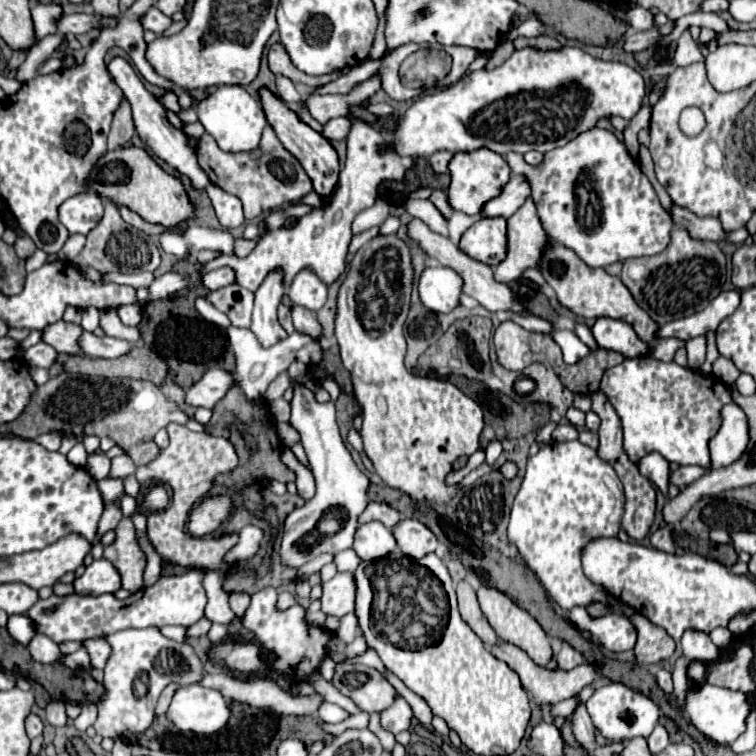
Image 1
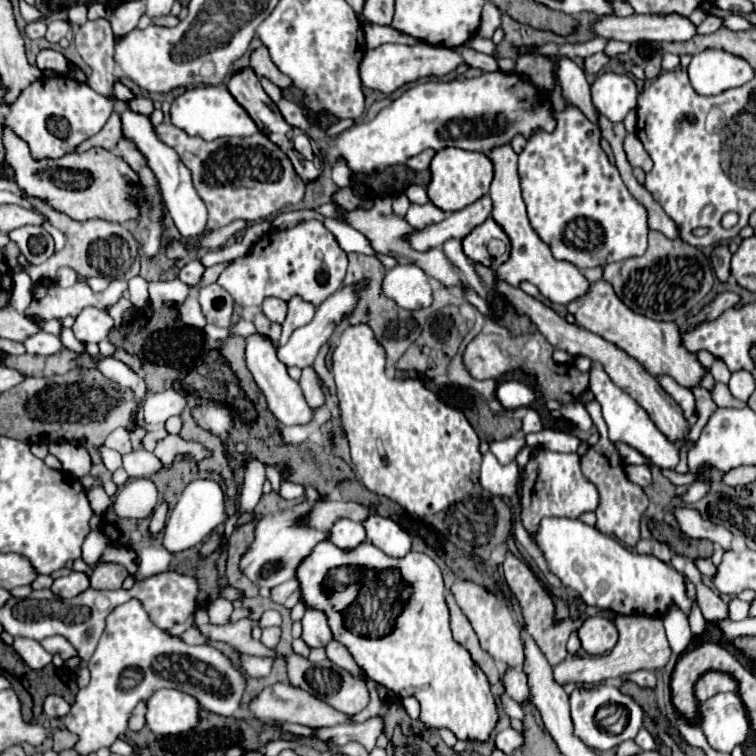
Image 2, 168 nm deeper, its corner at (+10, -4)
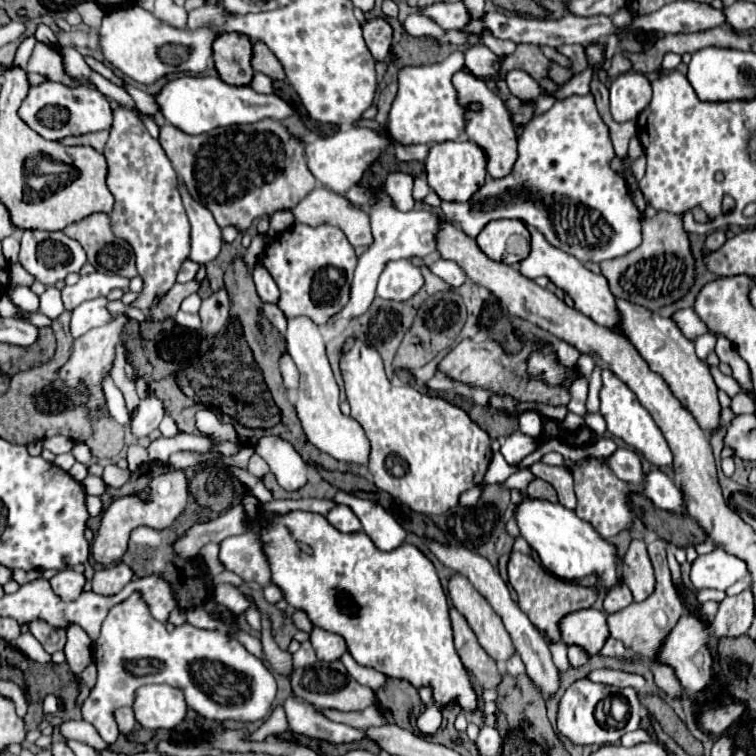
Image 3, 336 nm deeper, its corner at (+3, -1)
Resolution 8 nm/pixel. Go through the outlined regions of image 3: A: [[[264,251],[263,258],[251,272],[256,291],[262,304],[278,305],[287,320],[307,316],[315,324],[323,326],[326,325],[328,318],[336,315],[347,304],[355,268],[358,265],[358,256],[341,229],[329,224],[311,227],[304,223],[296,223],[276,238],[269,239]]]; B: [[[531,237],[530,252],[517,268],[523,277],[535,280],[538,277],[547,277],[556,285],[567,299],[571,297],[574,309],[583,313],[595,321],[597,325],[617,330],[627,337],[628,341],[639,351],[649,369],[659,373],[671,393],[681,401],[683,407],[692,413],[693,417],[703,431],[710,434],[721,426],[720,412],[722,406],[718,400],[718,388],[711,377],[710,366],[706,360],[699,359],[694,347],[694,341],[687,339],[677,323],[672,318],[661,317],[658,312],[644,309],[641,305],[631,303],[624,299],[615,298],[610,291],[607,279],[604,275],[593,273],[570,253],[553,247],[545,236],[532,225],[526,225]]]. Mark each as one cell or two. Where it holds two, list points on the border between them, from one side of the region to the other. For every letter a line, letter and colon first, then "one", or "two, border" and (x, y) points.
A: two, border (260, 262), (276, 284), (279, 292), (278, 304)
B: two, border (616, 298), (614, 304), (618, 312), (618, 318), (615, 328)

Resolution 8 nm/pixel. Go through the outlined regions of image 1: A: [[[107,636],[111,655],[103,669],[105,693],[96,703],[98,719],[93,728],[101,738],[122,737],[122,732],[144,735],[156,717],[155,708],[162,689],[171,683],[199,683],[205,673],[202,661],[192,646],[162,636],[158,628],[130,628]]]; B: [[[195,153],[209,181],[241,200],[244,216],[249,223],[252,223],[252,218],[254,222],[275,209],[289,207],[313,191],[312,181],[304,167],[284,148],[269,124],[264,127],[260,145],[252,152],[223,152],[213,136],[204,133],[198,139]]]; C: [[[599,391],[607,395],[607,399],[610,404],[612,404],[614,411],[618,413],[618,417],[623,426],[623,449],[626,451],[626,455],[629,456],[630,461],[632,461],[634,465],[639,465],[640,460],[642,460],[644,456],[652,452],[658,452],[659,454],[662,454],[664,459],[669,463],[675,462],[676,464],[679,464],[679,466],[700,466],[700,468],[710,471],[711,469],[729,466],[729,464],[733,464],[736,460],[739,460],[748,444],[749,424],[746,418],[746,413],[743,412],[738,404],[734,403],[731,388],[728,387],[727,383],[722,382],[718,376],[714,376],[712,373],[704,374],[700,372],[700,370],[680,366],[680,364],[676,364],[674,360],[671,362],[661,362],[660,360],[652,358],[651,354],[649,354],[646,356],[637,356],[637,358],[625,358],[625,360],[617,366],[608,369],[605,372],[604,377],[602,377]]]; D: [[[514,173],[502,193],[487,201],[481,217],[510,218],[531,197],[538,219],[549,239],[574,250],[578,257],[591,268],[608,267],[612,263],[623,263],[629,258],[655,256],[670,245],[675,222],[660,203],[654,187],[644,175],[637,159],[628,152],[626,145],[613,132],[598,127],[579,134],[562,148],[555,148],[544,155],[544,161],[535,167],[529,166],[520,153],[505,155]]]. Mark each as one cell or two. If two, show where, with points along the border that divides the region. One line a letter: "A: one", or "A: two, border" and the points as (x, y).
A: one
B: one
C: two, border (733, 403), (727, 403), (721, 409), (721, 422), (717, 431), (708, 442), (711, 468)
D: two, border (514, 173), (523, 174), (529, 181), (531, 196)

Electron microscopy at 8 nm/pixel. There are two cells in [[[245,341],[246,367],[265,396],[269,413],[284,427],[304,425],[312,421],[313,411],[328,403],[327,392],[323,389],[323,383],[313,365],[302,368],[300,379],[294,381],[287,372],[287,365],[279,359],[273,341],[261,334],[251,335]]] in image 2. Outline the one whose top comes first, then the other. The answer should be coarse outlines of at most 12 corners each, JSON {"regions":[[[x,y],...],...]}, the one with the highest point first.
{"regions":[[[265,335],[246,338],[245,362],[284,427],[312,421],[304,400]],[[313,365],[301,369],[299,384],[312,411],[328,403]]]}

